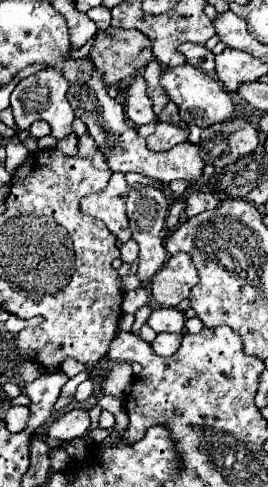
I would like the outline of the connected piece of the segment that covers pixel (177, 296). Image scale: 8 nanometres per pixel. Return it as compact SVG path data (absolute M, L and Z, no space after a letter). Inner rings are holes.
M179 253L167 259L167 263L163 265L163 269L159 269L153 277L151 277L151 297L159 307L177 307L183 299L189 297L189 291L193 285L199 283L199 275L197 269L191 261L191 257L187 253Z

